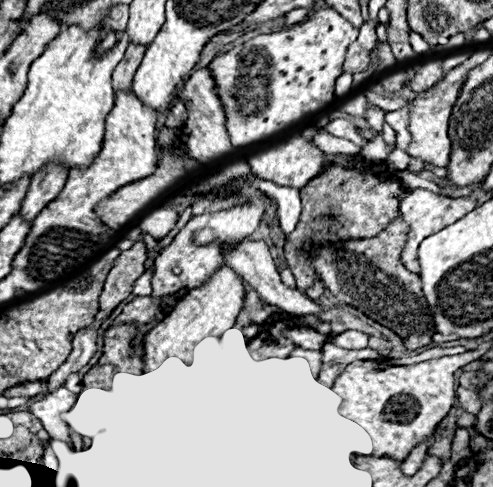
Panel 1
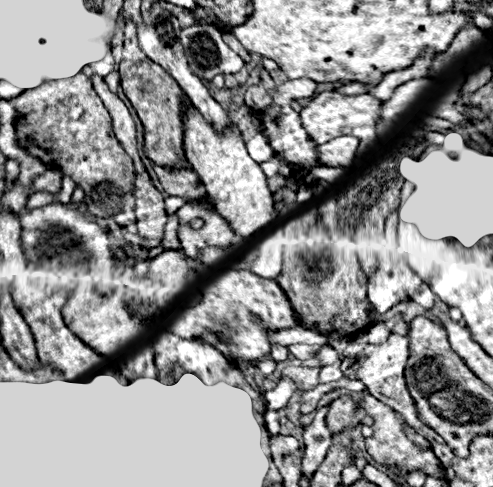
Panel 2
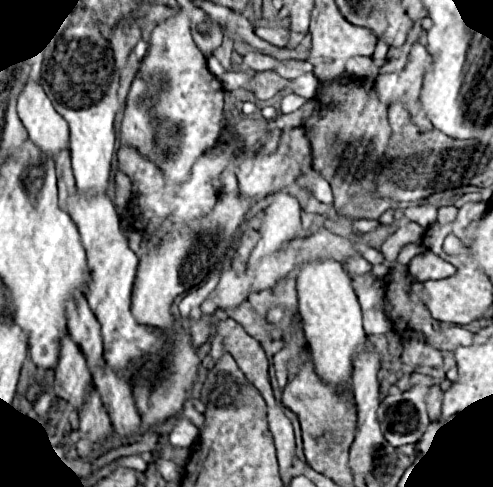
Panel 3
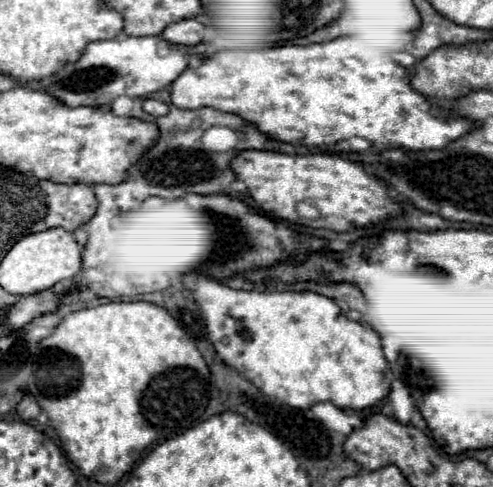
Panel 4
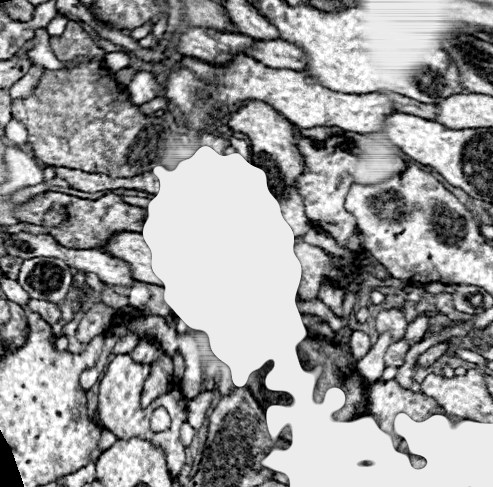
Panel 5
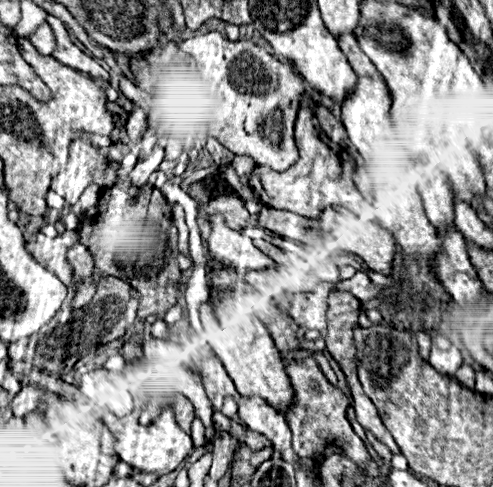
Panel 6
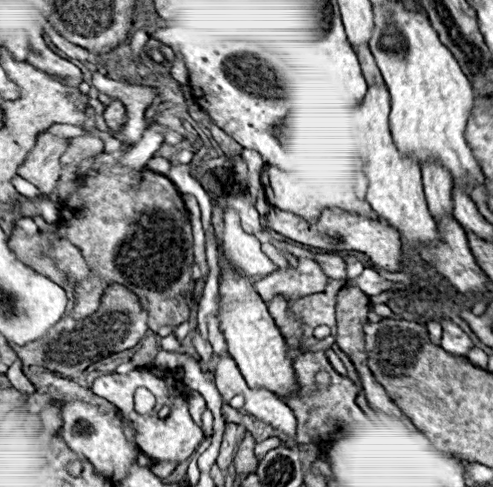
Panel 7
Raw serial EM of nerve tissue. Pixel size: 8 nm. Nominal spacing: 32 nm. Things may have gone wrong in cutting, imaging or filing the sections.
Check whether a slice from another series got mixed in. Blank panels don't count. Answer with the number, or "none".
4

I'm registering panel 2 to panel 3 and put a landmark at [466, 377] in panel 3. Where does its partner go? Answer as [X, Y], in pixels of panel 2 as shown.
[276, 51]

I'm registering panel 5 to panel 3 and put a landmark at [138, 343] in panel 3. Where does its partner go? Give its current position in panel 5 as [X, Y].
[236, 88]

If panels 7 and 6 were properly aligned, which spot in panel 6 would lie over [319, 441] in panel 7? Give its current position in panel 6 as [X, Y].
[313, 455]

